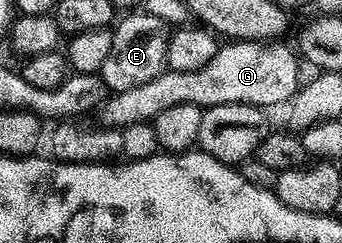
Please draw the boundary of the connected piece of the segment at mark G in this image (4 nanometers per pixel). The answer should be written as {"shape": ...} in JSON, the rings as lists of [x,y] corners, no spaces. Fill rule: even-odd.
{"shape":[[[278,40],[269,42],[227,41],[219,45],[216,56],[192,72],[180,72],[169,68],[160,76],[152,76],[136,88],[128,88],[119,94],[111,93],[100,107],[101,125],[121,128],[136,122],[153,123],[160,112],[176,108],[176,104],[196,104],[200,107],[219,106],[220,104],[252,104],[269,108],[289,103],[298,93],[298,62],[300,58]]]}

